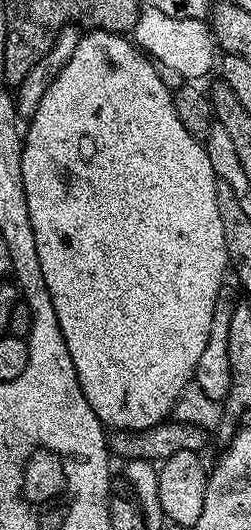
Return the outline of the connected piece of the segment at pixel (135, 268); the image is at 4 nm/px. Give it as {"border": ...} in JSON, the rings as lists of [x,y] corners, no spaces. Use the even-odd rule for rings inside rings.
{"border":[[[92,30],[83,33],[80,44],[76,44],[76,52],[72,52],[72,60],[64,64],[64,68],[54,77],[48,92],[44,92],[44,100],[36,108],[34,115],[28,119],[27,130],[24,130],[22,143],[22,183],[28,200],[28,216],[32,220],[32,232],[36,236],[36,256],[40,256],[40,272],[44,272],[44,284],[48,284],[48,292],[52,296],[52,308],[56,308],[56,320],[60,320],[60,332],[64,336],[64,344],[68,344],[68,356],[72,356],[72,364],[76,368],[76,376],[80,380],[80,388],[103,427],[113,428],[115,431],[136,431],[147,429],[171,417],[178,397],[191,385],[196,364],[200,364],[200,355],[204,353],[204,344],[208,344],[208,336],[212,328],[212,316],[222,290],[222,277],[228,274],[228,259],[226,256],[226,241],[224,240],[224,224],[220,224],[220,208],[218,207],[218,178],[212,168],[212,160],[208,160],[205,145],[194,138],[180,124],[180,116],[176,116],[174,96],[166,87],[164,80],[160,80],[158,66],[147,55],[138,49],[129,37],[113,34],[107,30]]]}

